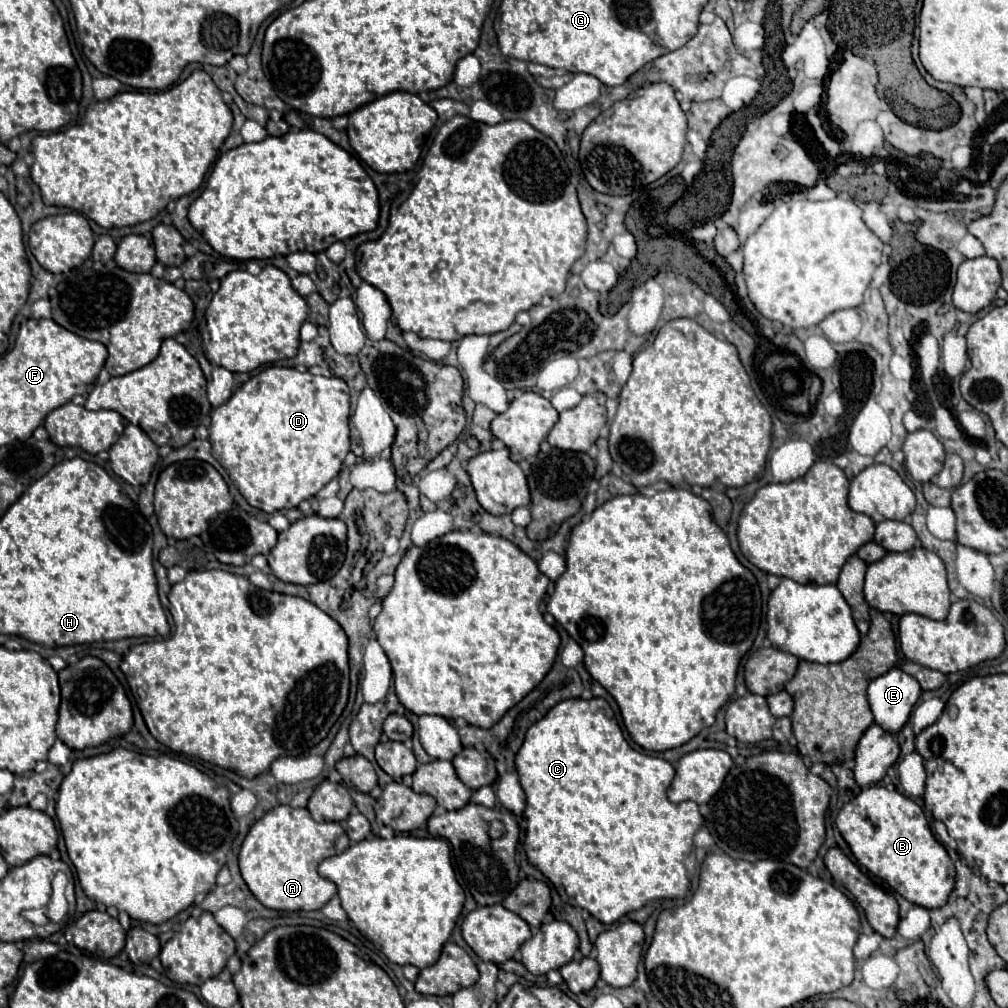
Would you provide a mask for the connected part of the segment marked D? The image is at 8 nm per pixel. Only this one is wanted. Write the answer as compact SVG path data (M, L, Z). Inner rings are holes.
M268 366L244 382L232 398L212 410L210 444L212 456L226 468L234 486L250 506L264 512L296 508L302 500L316 496L332 478L338 476L346 454L350 452L350 390L340 378L314 376L286 366Z

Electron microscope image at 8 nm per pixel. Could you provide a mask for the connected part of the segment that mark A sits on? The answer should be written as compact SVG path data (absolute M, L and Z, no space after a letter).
M276 806L266 812L248 832L242 848L240 848L240 872L244 882L248 884L250 892L266 906L277 911L315 911L320 910L336 892L336 884L322 878L318 874L318 864L324 858L342 854L350 846L350 838L346 836L344 828L338 822L314 822L306 808L290 808L290 806Z

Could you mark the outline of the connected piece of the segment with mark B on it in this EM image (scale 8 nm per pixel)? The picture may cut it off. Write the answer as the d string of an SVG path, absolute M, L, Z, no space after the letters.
M872 786L842 806L836 826L856 860L872 874L886 880L908 902L924 908L940 908L954 890L954 862L934 838L922 808L896 790Z

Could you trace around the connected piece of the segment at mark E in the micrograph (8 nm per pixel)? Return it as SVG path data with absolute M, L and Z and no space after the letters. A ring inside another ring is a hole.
M892 668L868 686L868 702L876 724L892 734L902 730L920 696L922 688L916 678L900 668Z

